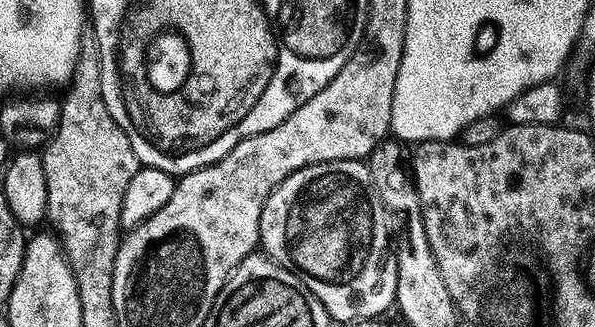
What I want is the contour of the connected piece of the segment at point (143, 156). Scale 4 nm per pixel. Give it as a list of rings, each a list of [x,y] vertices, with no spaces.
[[[98,50],[100,56],[100,80],[103,81],[103,102],[107,106],[107,112],[110,113],[111,118],[115,120],[116,123],[120,124],[124,128],[125,134],[131,140],[131,146],[135,151],[135,156],[138,160],[138,163],[141,166],[153,166],[159,167],[161,171],[165,171],[168,174],[172,175],[174,178],[181,178],[187,174],[190,174],[193,170],[200,170],[205,166],[211,166],[219,159],[222,159],[227,152],[231,152],[231,148],[237,143],[241,143],[245,138],[250,138],[251,135],[257,135],[259,132],[270,131],[273,128],[277,128],[279,124],[277,123],[277,118],[265,118],[265,110],[257,110],[257,114],[253,114],[253,118],[249,118],[249,122],[243,122],[237,130],[229,132],[229,138],[220,138],[212,144],[212,146],[205,147],[202,151],[196,151],[196,153],[188,154],[180,160],[175,161],[170,157],[166,157],[163,153],[158,153],[157,150],[154,150],[150,143],[148,142],[145,135],[137,132],[132,125],[128,125],[126,121],[126,111],[121,106],[121,101],[119,101],[119,92],[118,92],[118,63],[116,55],[109,54],[104,50]]]

